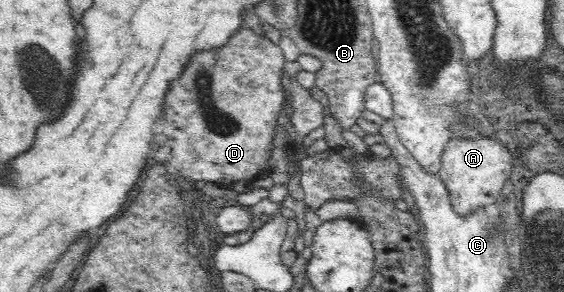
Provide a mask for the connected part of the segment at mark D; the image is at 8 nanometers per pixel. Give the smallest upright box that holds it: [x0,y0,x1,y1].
[162,28,285,184]

